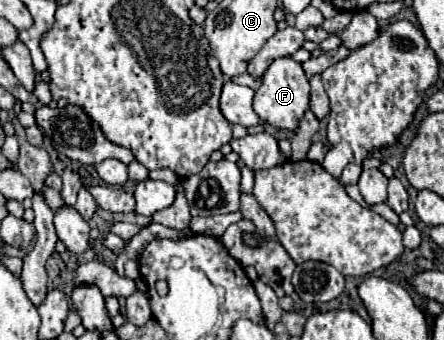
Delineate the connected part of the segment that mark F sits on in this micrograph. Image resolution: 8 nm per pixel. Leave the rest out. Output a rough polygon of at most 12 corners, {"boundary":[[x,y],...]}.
{"boundary":[[278,57],[262,75],[254,111],[294,131],[310,103],[302,63]]}

